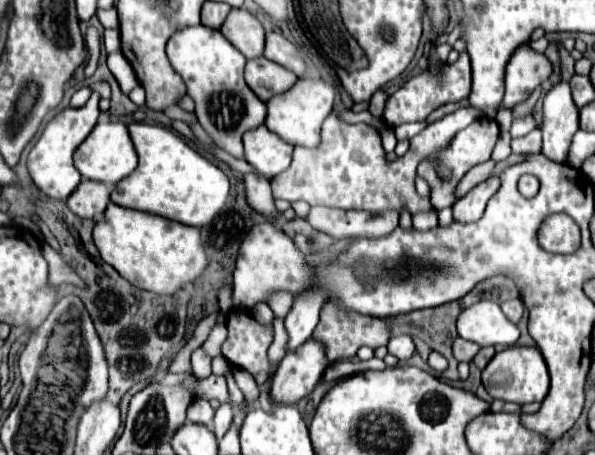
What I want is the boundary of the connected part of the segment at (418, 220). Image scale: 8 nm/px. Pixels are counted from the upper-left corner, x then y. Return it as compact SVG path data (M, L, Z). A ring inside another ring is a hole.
M421 212L413 214L413 228L417 230L429 230L437 226L437 214L435 212Z

